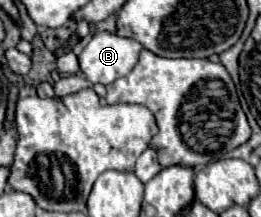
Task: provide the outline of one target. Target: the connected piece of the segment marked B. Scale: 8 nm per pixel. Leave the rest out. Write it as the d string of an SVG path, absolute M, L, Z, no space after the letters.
M96 32L78 56L80 70L92 84L100 82L106 86L134 68L140 50L140 42L132 38L120 38L112 32Z

